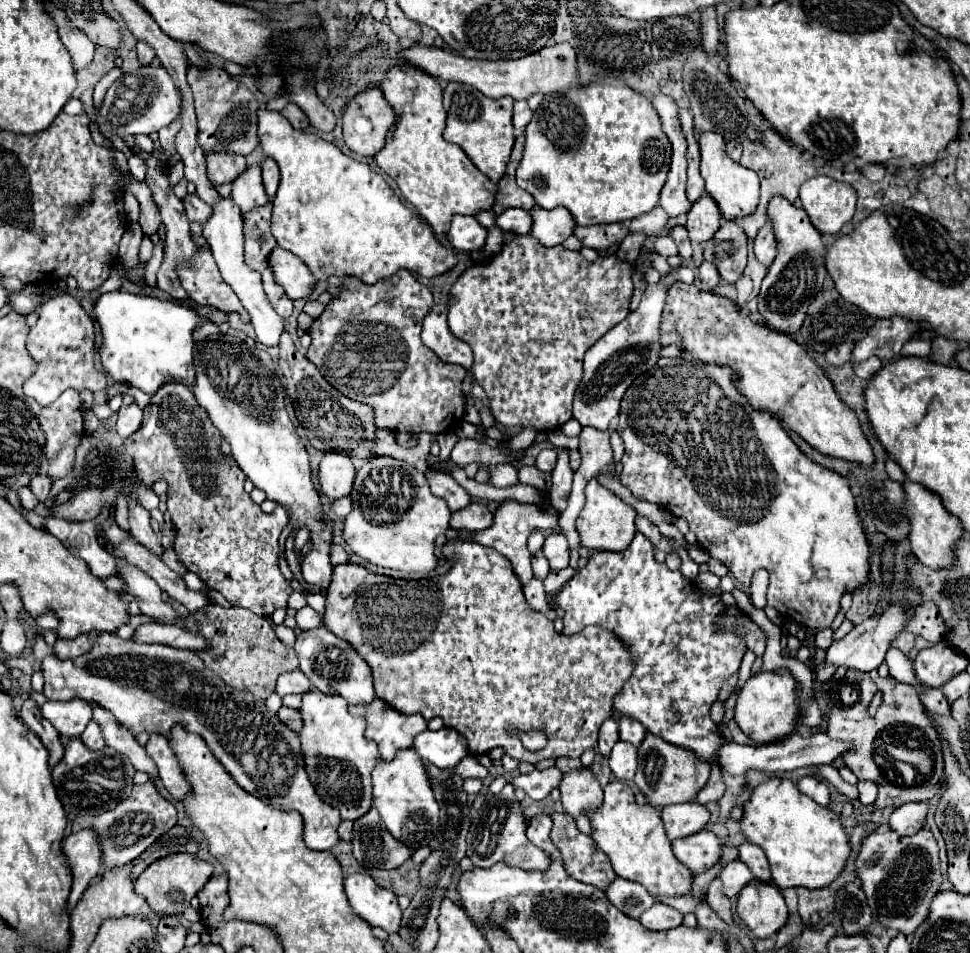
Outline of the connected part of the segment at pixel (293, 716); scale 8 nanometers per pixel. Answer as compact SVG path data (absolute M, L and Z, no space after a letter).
M281 707L281 709L277 711L277 715L279 715L279 719L281 719L287 727L291 727L291 729L295 729L295 731L301 731L301 729L303 729L303 717L301 717L301 713L299 713L297 709Z

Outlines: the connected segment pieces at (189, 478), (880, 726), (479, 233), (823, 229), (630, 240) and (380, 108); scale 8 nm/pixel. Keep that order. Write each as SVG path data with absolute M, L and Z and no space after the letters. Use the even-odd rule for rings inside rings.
M163 385L163 389L159 389L159 393L155 393L155 397L151 397L151 403L145 407L143 413L145 413L145 415L143 415L143 425L141 425L139 433L135 433L135 437L127 437L127 441L125 441L125 451L133 457L135 471L137 471L137 475L139 475L139 479L141 479L143 483L153 485L157 479L165 479L165 481L169 483L169 491L167 491L167 495L169 495L169 507L167 507L167 511L171 513L171 519L173 519L173 525L175 525L175 531L177 531L173 549L175 549L177 557L181 559L181 563L187 567L187 571L197 573L211 589L219 591L227 601L235 603L237 607L249 609L249 611L253 611L253 613L257 613L257 615L265 615L265 617L269 617L269 615L271 615L275 609L279 609L279 607L287 607L287 599L289 599L289 595L293 593L293 589L291 589L291 585L283 579L283 575L281 575L281 571L279 571L279 565L277 565L277 555L279 555L279 543L277 543L277 541L279 541L281 531L283 531L285 525L287 525L287 513L285 513L281 507L277 507L273 513L265 515L265 513L261 511L261 507L259 507L257 503L253 503L253 499L249 497L249 493L243 491L243 483L245 483L245 479L247 479L245 473L239 469L239 465L237 465L235 461L231 463L231 461L227 461L227 459L221 455L221 451L219 451L219 447L221 447L221 433L211 425L211 419L209 419L207 411L203 411L201 405L195 401L191 389L187 389L185 385Z
M851 671L845 675L845 679L859 687L859 699L851 707L841 707L837 703L829 703L829 729L827 735L837 741L853 743L855 747L843 755L845 765L859 777L873 781L879 787L879 797L875 801L877 809L887 807L899 807L909 801L929 801L933 799L943 783L943 747L939 733L935 731L919 693L913 685L901 683L895 677L879 677L877 671L859 673ZM875 693L881 693L881 705L875 715L869 715L869 705L875 697ZM897 751L915 751L915 759L911 763L905 763L897 757ZM917 773L925 775L923 783L915 783Z
M455 215L447 239L453 245L453 249L471 253L471 251L483 249L485 239L487 239L487 229L483 225L479 225L479 221L475 217Z
M813 177L801 185L799 199L819 233L837 235L853 219L857 193L851 185L831 177Z
M629 231L627 233L627 237L623 239L623 245L619 247L619 257L623 257L625 261L631 261L631 263L635 263L635 259L639 257L639 253L641 253L641 245L643 245L643 241L645 241L645 233L641 233L641 231Z
M373 87L357 95L343 113L343 139L347 147L363 157L373 157L385 145L385 135L395 123L395 111Z

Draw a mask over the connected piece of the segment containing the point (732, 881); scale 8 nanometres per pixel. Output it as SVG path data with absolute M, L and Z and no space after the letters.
M733 861L721 871L721 883L727 897L737 897L739 889L743 889L753 879L755 877L747 869L747 865L743 865L743 861Z

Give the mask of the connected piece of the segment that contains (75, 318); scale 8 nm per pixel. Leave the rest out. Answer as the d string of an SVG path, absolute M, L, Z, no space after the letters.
M53 295L39 307L39 319L31 327L27 337L27 351L35 361L33 375L25 381L23 389L27 397L39 405L49 405L63 393L63 389L75 391L101 391L107 387L103 373L95 369L95 333L93 321L83 311L73 295Z

